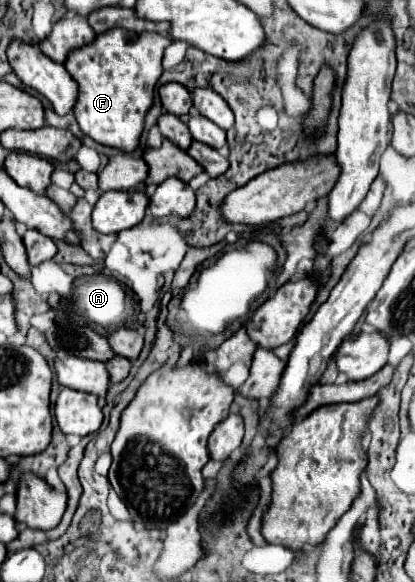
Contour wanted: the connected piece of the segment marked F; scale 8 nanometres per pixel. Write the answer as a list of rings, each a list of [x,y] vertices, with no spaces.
[[[112,28],[94,38],[94,42],[70,50],[66,56],[66,70],[78,82],[78,98],[74,116],[80,130],[92,140],[132,152],[144,128],[144,116],[152,106],[156,82],[162,74],[162,54],[172,40],[164,34],[130,32]]]

